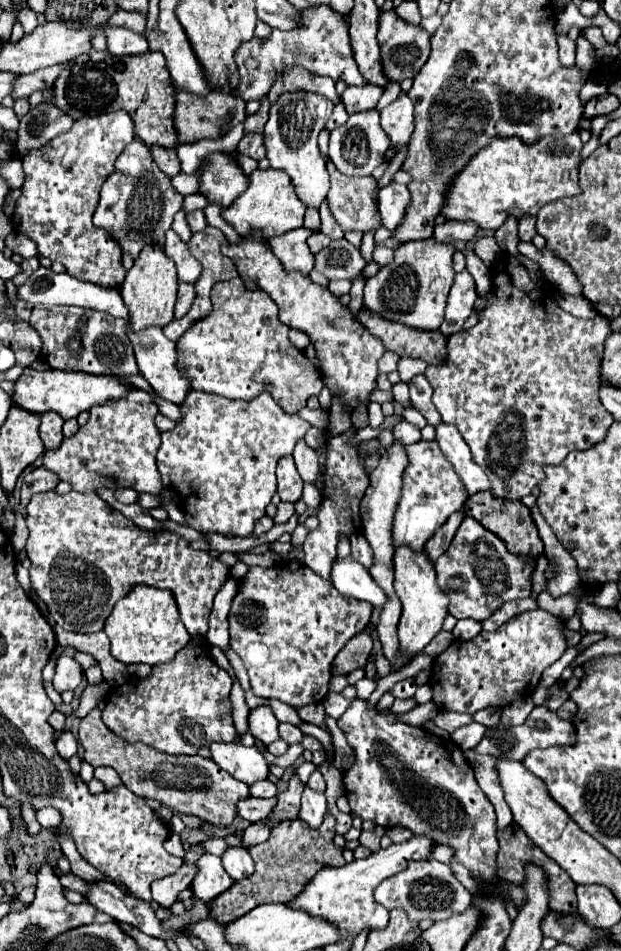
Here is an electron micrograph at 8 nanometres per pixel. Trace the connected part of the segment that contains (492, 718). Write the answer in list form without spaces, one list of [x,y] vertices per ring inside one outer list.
[[[487,707],[481,711],[477,711],[477,713],[473,715],[473,720],[485,725],[487,728],[494,727],[500,723],[501,713],[501,708]]]

